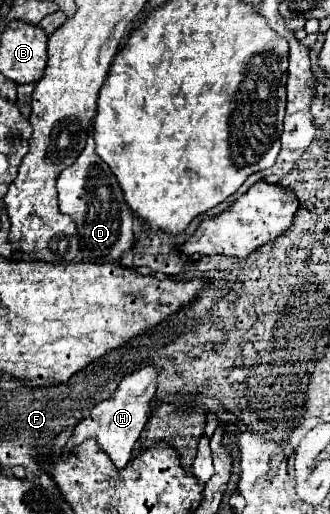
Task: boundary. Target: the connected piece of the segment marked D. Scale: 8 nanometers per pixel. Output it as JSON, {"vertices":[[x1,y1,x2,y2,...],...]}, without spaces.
{"vertices":[[89,134,85,150,79,154,75,164,65,168,57,178,59,208,61,212,73,216,79,230,79,244,85,260,95,264,117,262,123,252,133,248,133,212,123,198,123,190,115,180,115,174,99,156,95,156,95,142]]}

